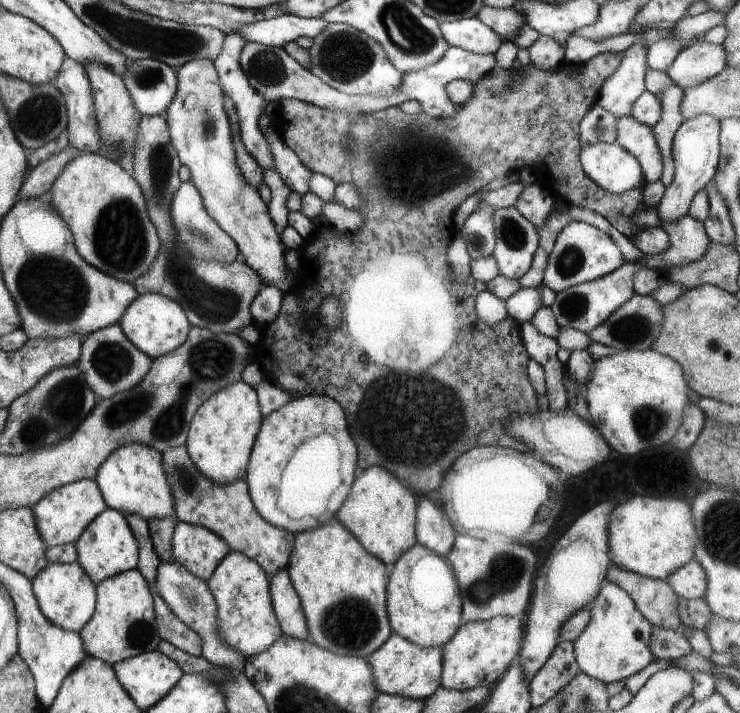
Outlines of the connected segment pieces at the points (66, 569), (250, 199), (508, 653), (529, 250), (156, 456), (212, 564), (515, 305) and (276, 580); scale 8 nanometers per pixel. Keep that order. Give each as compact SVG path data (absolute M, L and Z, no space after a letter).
M78 561L66 564L48 564L32 580L34 596L46 620L62 630L79 633L92 618L97 604L97 584L92 582L88 573Z
M194 59L176 70L176 94L164 112L172 146L183 166L191 170L189 181L201 194L205 209L238 246L243 260L260 278L288 293L299 288L299 280L288 274L284 262L281 236L276 232L268 206L258 194L259 188L248 186L236 162L230 122L224 110L224 97L213 60Z
M498 615L484 621L470 621L456 631L444 646L440 684L448 690L465 691L479 686L491 686L508 670L524 644L521 617Z
M514 205L494 212L496 246L493 256L500 275L519 280L531 267L539 245L537 228Z
M142 442L122 444L118 450L114 450L102 462L95 481L100 487L107 508L123 514L136 514L146 520L175 515L176 502L172 498L172 490L170 490L168 478L164 474L162 454L153 446L142 444Z
M178 521L172 536L173 560L206 581L228 552L228 544L211 530Z
M521 288L504 301L509 317L522 326L530 325L534 314L542 308L542 288Z
M286 568L269 577L274 612L284 635L306 640L310 634L302 601Z

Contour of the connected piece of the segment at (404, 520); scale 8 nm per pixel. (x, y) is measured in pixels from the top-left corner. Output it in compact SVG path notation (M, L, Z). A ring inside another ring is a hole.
M372 466L354 479L350 494L335 517L359 540L366 552L386 564L395 564L401 554L417 543L417 499L417 494L396 475L380 466Z

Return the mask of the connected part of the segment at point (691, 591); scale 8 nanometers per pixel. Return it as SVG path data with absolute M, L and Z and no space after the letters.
M695 558L672 572L666 580L680 598L704 599L707 589L706 572Z

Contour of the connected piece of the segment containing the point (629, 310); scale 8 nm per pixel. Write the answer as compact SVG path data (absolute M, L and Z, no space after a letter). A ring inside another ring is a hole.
M635 294L624 302L618 310L614 310L600 326L596 326L596 330L591 330L590 340L606 344L608 346L621 350L648 350L651 348L652 342L656 340L656 336L660 334L664 322L664 310L662 304L659 304L651 296L642 296Z

